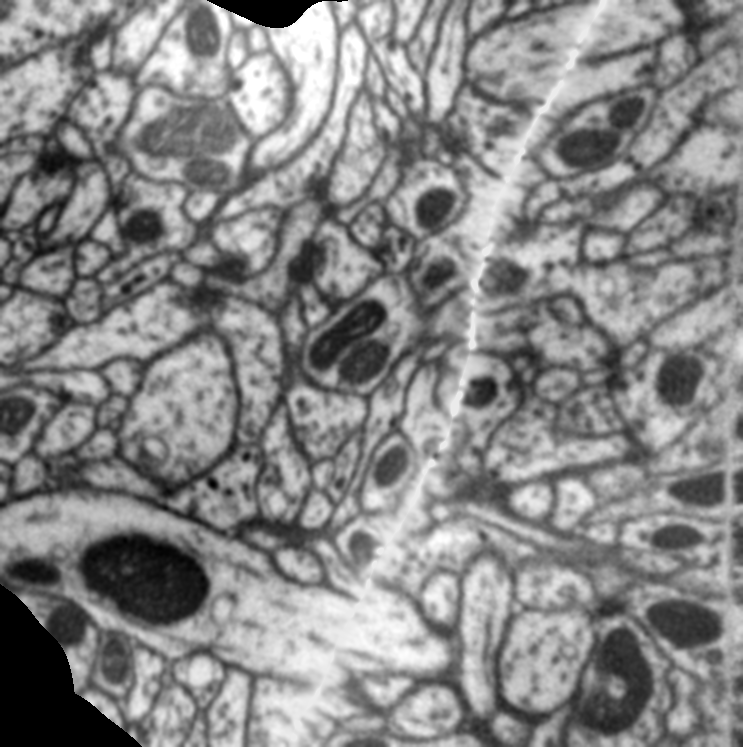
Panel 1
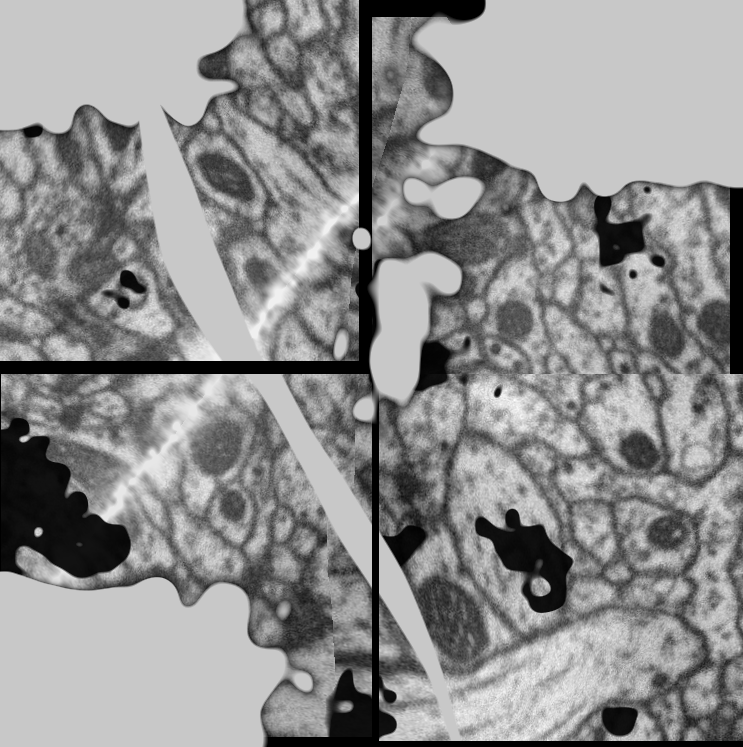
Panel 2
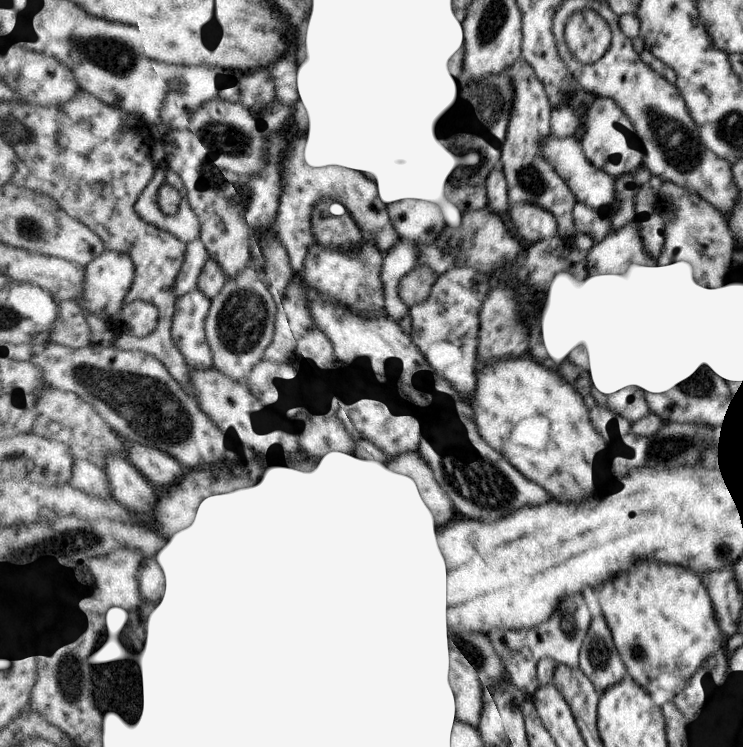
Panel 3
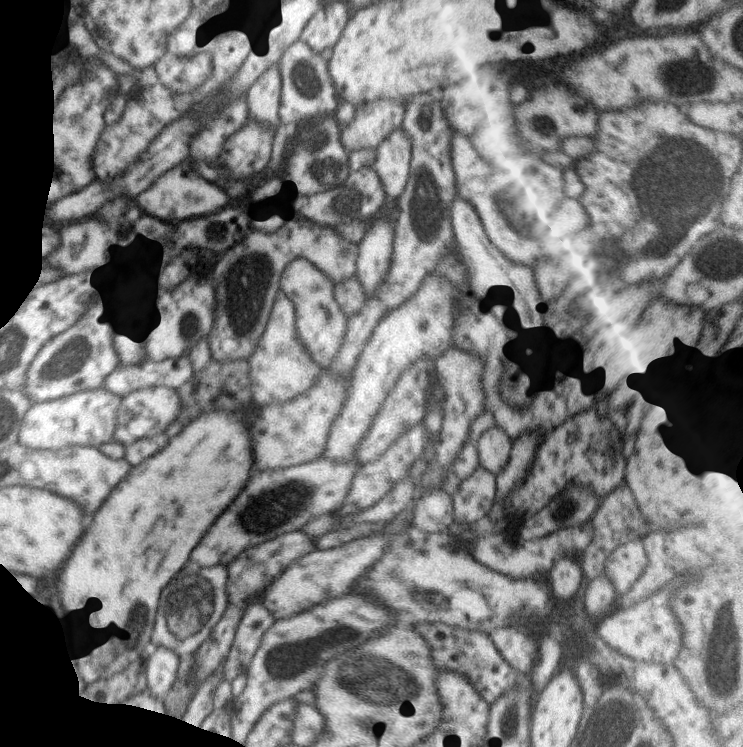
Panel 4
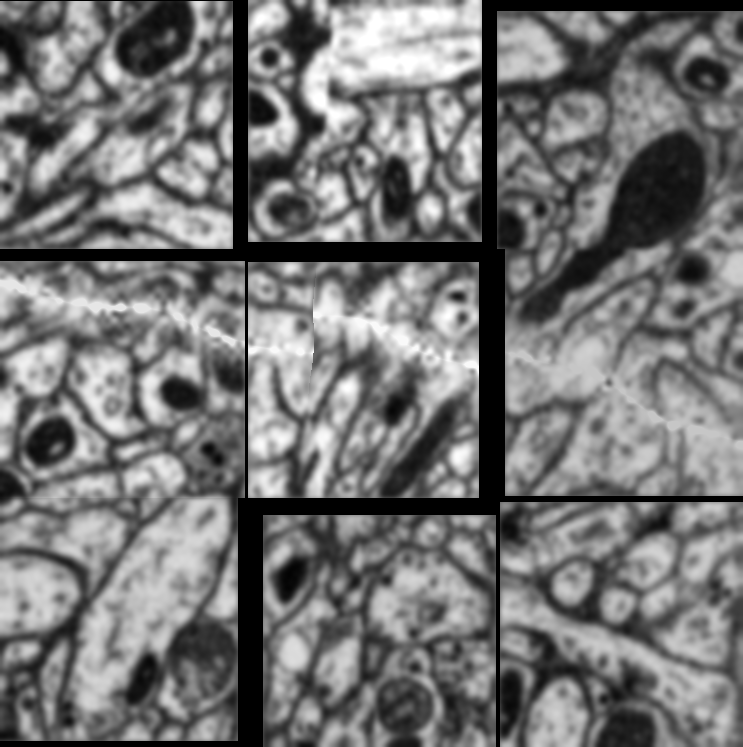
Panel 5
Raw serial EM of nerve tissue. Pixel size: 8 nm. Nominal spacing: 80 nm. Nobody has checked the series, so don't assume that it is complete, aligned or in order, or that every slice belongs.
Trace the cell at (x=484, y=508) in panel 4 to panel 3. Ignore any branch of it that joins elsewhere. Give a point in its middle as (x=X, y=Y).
(x=322, y=438)

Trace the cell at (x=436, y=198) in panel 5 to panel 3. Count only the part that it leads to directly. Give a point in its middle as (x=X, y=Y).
(x=240, y=322)

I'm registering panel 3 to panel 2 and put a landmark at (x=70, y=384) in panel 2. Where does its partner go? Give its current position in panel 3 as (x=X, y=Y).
(x=107, y=302)

